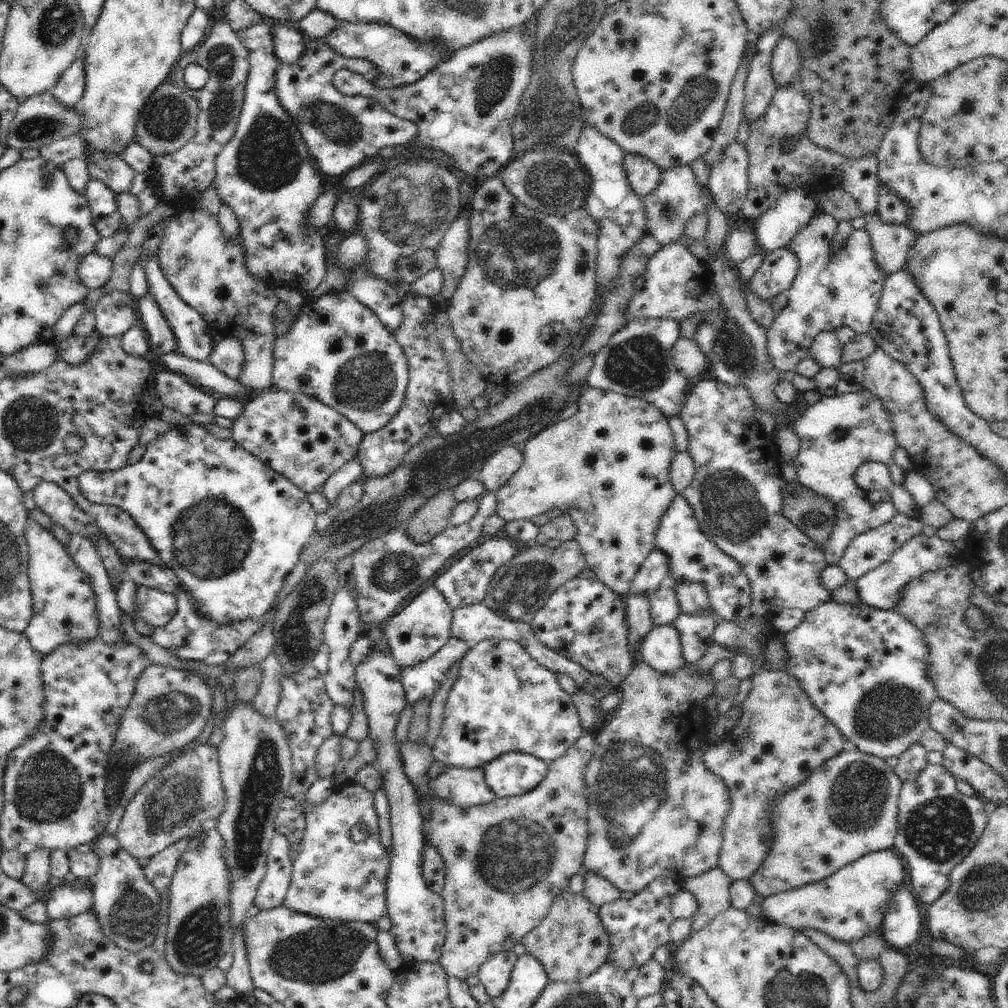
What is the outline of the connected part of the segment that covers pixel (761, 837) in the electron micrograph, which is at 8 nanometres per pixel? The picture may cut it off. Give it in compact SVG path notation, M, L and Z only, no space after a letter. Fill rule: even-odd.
M751 616L746 622L728 622L720 620L712 633L712 643L720 646L728 646L730 650L736 650L738 654L747 654L754 659L754 672L752 676L752 688L745 701L742 703L742 714L738 722L730 729L721 743L710 745L704 753L704 764L714 774L717 774L730 792L730 812L724 820L722 848L719 852L718 867L720 867L733 881L748 880L760 868L764 862L770 844L772 844L772 802L802 784L814 774L826 762L838 756L846 746L849 746L842 733L836 728L806 696L806 692L800 688L798 679L790 676L785 668L776 671L764 666L765 643L771 634L760 634L760 628L770 626L764 624L767 618L754 620Z

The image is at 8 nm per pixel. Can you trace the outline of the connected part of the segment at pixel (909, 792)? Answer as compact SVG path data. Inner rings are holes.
M928 763L914 782L904 782L898 798L898 834L894 848L906 858L910 873L906 888L914 898L928 907L946 892L950 873L970 852L987 825L984 801L977 795L967 796L956 788L956 778L939 764Z

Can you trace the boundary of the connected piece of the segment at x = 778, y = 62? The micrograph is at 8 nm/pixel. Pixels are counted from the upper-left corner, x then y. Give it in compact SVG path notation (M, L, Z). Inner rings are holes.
M782 34L772 52L770 70L778 89L786 88L796 82L802 70L800 48L785 34Z

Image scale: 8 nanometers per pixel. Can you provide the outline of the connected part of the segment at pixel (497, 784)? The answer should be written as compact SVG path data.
M507 752L485 766L486 784L496 793L497 798L520 796L534 790L546 778L549 763L522 752Z

